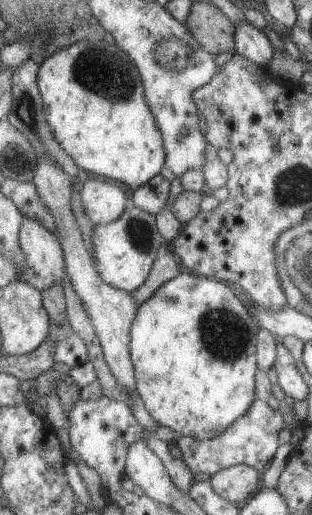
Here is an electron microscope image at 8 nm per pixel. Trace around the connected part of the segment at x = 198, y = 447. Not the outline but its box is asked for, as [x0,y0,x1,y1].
[179,399,284,476]

